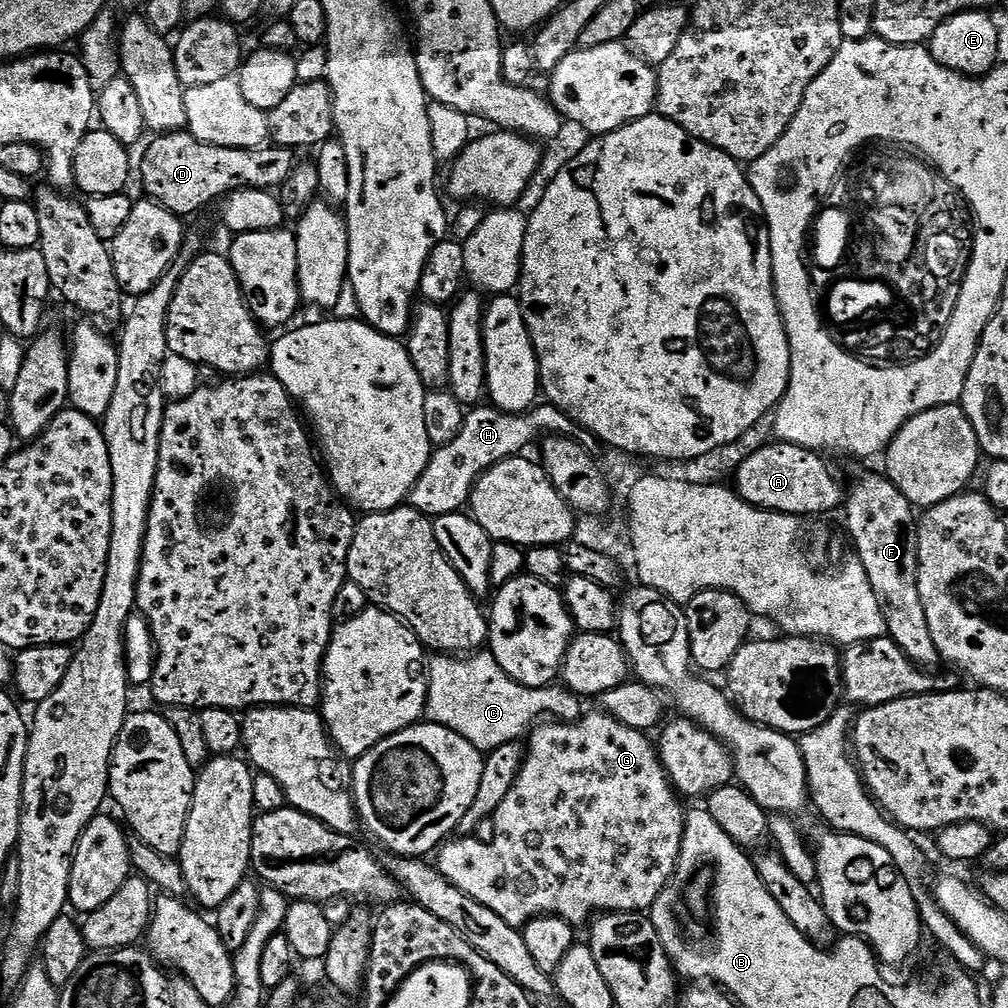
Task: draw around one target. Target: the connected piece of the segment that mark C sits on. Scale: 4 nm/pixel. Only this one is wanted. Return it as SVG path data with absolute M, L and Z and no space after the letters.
M448 654L436 659L440 660L433 664L431 661L427 669L427 719L433 724L454 730L481 754L493 752L498 746L517 743L522 734L527 733L540 718L536 716L543 712L549 712L549 717L565 722L579 720L582 715L581 697L567 687L521 688L495 662L479 664L472 660L476 658L453 658Z

